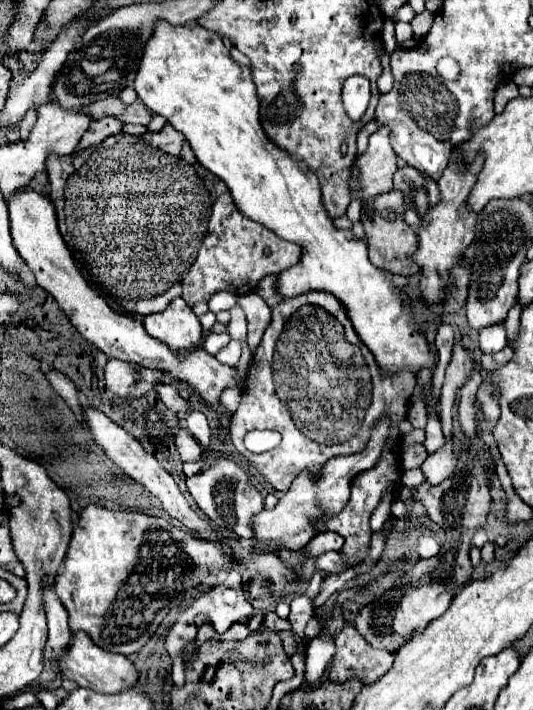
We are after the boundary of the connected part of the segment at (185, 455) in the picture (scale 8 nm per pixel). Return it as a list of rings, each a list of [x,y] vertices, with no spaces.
[[[176,429],[174,431],[174,443],[178,447],[178,453],[182,457],[182,461],[196,461],[202,453],[202,447],[198,445],[198,441],[186,431],[186,429]]]

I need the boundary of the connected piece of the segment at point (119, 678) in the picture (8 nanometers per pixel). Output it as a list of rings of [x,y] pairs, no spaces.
[[[76,631],[72,633],[72,641],[70,645],[64,649],[64,653],[60,655],[60,659],[56,661],[56,665],[60,665],[60,673],[66,679],[76,681],[80,687],[88,687],[94,689],[98,693],[120,693],[122,689],[128,689],[130,685],[136,685],[138,675],[134,665],[128,661],[128,657],[118,655],[118,653],[110,653],[106,649],[100,649],[84,631]]]

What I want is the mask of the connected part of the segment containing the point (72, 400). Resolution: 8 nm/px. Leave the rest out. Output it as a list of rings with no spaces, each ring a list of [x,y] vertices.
[[[48,371],[46,379],[50,381],[50,387],[70,405],[74,415],[80,419],[80,399],[78,399],[76,385],[66,375],[62,375],[60,371]]]

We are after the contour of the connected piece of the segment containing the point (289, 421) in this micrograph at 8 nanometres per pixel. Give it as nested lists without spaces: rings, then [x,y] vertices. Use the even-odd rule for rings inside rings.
[[[306,291],[292,299],[280,301],[272,309],[272,321],[252,355],[250,369],[244,379],[242,399],[232,415],[230,423],[230,441],[254,465],[264,479],[278,491],[288,491],[290,483],[302,469],[318,473],[320,467],[334,455],[350,455],[362,451],[370,437],[370,427],[382,417],[388,415],[394,425],[406,417],[410,405],[410,395],[416,385],[416,377],[406,371],[406,375],[384,377],[372,351],[352,329],[352,321],[344,305],[328,291]],[[252,429],[272,429],[282,435],[282,441],[276,449],[266,453],[250,453],[244,447],[244,435]]]

